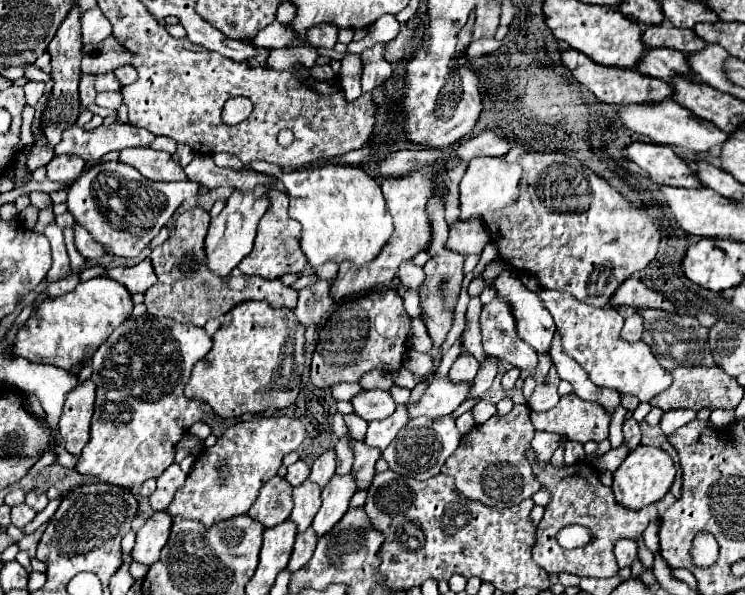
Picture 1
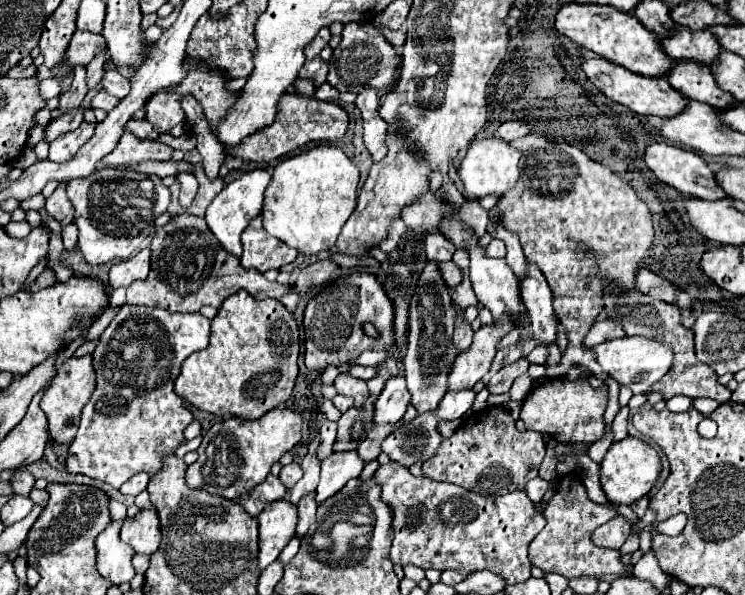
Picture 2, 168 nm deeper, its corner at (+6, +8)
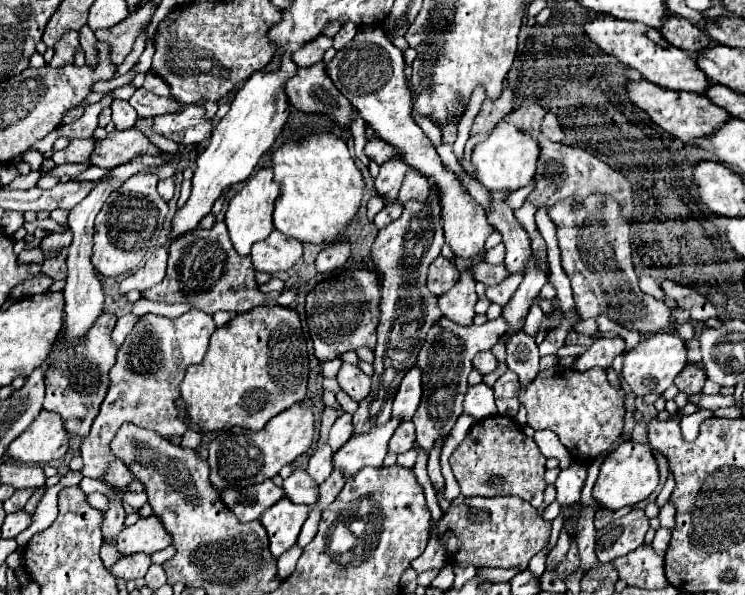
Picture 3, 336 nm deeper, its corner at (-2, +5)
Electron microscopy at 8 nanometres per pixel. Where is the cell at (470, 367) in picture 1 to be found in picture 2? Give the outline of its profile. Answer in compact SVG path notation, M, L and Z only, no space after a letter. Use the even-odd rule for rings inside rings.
M456 309L456 313L458 313L458 317L456 317L456 329L454 329L452 343L454 343L454 347L458 349L458 353L464 353L464 351L468 351L470 345L472 345L474 331L472 331L472 327L470 327L468 323L462 321L462 313L464 313L464 311L462 311L462 309Z

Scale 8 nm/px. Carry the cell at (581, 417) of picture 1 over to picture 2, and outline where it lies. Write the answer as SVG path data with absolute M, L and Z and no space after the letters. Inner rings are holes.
M548 379L544 385L534 387L522 403L520 419L528 431L548 433L560 443L594 443L604 435L604 411L608 393L594 389L588 381L562 381Z

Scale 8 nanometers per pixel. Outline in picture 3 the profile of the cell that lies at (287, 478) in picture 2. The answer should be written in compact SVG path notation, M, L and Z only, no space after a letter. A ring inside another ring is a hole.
M294 470L284 480L284 494L294 504L312 506L318 500L318 484L310 478L310 474L306 470Z

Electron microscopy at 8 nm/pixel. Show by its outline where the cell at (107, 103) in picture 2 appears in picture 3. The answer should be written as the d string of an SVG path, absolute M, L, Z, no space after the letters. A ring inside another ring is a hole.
M114 100L110 108L112 108L112 122L116 130L128 130L134 126L138 114L126 100Z

